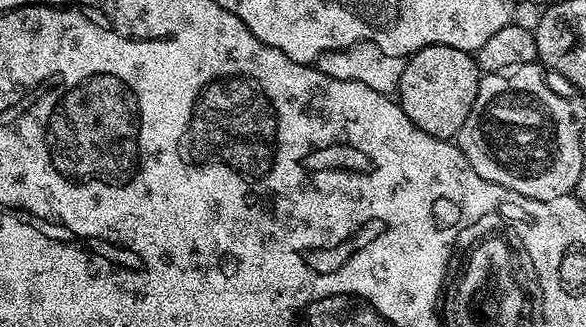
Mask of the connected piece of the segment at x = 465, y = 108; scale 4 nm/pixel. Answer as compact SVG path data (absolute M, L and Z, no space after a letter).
M431 45L419 49L405 59L405 68L397 82L396 98L403 113L431 137L452 140L463 129L471 105L479 93L483 72L477 68L476 58L463 49L451 45Z

